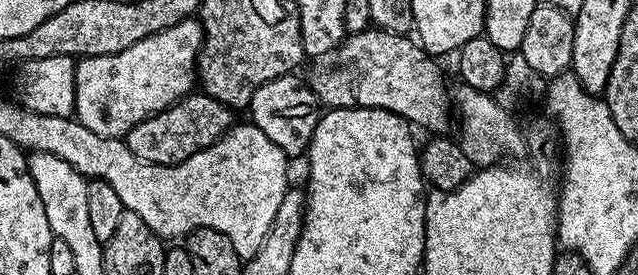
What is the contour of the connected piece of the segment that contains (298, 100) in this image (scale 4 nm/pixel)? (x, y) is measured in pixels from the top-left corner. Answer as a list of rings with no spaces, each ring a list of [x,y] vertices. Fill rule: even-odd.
[[[289,73],[277,80],[269,80],[269,84],[261,84],[261,88],[253,92],[249,107],[250,125],[261,128],[261,132],[265,132],[265,136],[269,136],[269,140],[273,140],[273,144],[277,144],[277,148],[281,148],[291,160],[295,160],[298,154],[299,157],[306,155],[321,117],[321,103],[310,85],[295,77],[299,76]]]

